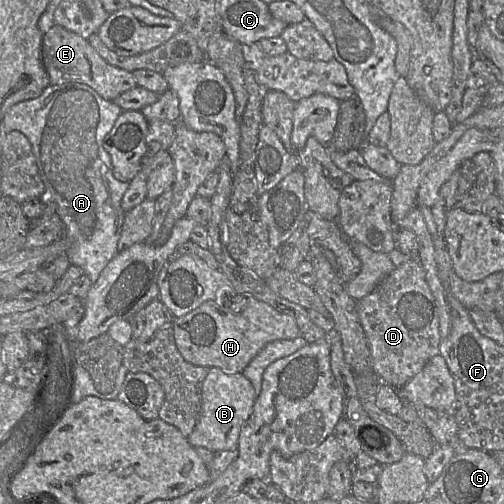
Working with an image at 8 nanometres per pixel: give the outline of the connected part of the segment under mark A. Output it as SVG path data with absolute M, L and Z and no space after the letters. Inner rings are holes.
M66 83L48 85L39 97L14 104L3 117L6 133L19 131L30 141L39 175L46 188L46 200L56 205L57 213L64 223L69 263L81 268L92 283L96 282L103 269L117 255L117 245L125 221L126 213L121 201L130 184L114 177L111 157L103 146L104 138L122 112L118 105L102 98L90 86Z

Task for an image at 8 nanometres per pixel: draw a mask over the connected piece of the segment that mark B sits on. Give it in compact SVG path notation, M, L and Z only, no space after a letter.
M219 368L209 369L202 385L202 408L197 424L188 437L194 447L213 452L236 450L243 426L250 418L257 400L255 389L243 373L229 374Z

